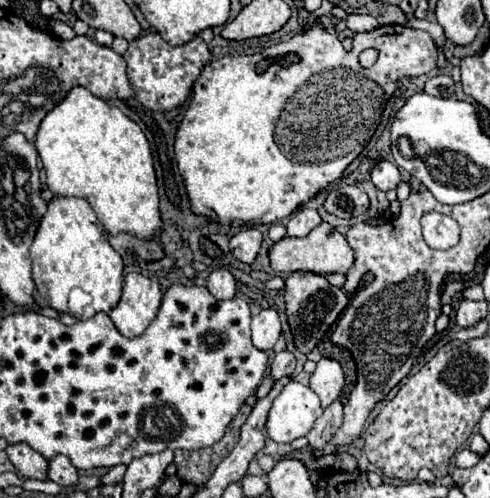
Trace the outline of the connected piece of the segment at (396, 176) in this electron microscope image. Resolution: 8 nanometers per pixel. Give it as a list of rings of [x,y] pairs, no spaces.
[[[381,160],[373,170],[371,170],[371,180],[373,184],[379,188],[379,190],[391,190],[391,188],[397,188],[397,184],[401,182],[401,174],[397,170],[395,164],[387,162],[387,160]]]

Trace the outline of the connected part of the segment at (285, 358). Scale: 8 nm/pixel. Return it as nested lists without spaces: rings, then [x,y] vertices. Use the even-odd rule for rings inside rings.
[[[283,350],[283,352],[275,354],[275,358],[271,362],[271,372],[269,374],[271,374],[273,382],[277,382],[283,376],[291,376],[293,370],[295,370],[295,356],[291,352]]]

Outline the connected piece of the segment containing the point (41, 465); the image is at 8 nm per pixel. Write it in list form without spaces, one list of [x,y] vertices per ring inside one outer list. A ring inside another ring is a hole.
[[[13,444],[7,446],[5,452],[9,454],[11,464],[25,476],[31,480],[47,480],[47,470],[49,470],[49,462],[35,450],[31,450],[27,444]]]

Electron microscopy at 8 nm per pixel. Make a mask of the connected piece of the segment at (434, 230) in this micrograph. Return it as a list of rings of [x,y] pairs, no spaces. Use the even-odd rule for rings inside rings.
[[[429,212],[421,218],[421,224],[423,224],[423,238],[431,248],[447,250],[455,246],[459,240],[459,224],[445,214]]]

